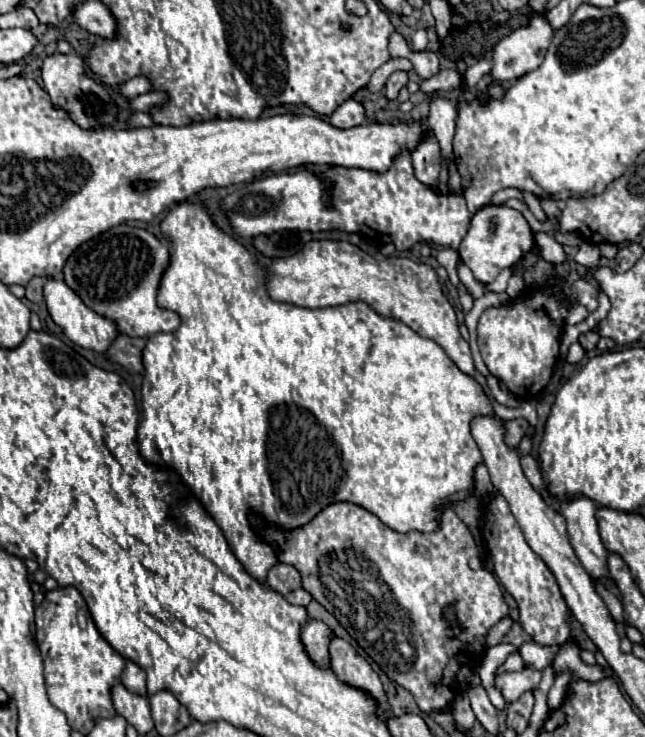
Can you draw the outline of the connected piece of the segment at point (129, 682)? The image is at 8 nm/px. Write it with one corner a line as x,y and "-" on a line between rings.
126,660
126,668
122,672
122,678
120,682
134,694
140,694
140,696
146,696
146,672
134,664
132,660

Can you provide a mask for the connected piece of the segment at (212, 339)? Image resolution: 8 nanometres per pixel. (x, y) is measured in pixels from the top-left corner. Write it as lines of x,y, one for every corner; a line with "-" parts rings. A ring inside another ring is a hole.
184,200
172,206
164,216
164,220
160,222
160,232
170,242
170,262
160,278
158,306
176,312
182,318
182,324
178,326
178,330
168,334
154,334
146,342
144,348
146,372
142,384
142,422
138,426
138,444
142,456
148,462
158,466
168,466
182,476
186,486
190,486
192,494
202,502
204,510
222,528
232,552
244,564
244,568
258,582
264,584
266,570
270,570
270,566
278,562
274,550
254,536
246,518
248,510
262,514
264,520
270,524
290,530
310,522
324,506
332,502
352,502
378,516
388,528
396,532
436,530
442,506
454,500
462,500
470,494
474,484
472,470
478,462
482,462
480,450
476,448
476,442
470,434
472,416
492,412
490,400
486,398
482,386
474,378
462,374
458,366
448,358
444,348
438,346
434,340
422,338
400,320
384,318
376,314
364,302
350,302
338,308
310,310
310,308
272,300
266,292
268,270
258,262
258,258
252,252
248,252
238,240
222,232
212,222
212,218
208,216
208,208
202,202
-
272,474
286,474
286,480
274,480
272,486
272,478
274,478

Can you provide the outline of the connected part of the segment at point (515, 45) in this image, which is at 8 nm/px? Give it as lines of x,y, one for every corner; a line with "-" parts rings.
536,14
532,16
530,24
528,26
522,26
518,30
514,30
512,34
508,34
506,38
502,38
496,48
494,48
494,68
492,68
492,78
496,82
508,82
508,80
516,80
532,70
536,70
542,62
544,62
544,56
546,56
546,50
552,42
552,36
554,36
554,28
550,26
550,22
546,20
544,14

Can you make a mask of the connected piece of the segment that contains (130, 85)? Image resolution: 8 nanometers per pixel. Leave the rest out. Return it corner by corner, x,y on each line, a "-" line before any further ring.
136,76
136,78
132,78
132,80
128,80
126,84
122,84
122,94
124,96
128,96
128,98
136,98
136,96
140,96
140,94
144,94
144,92
148,92
150,88
154,88
154,84
150,82
150,78
148,76

